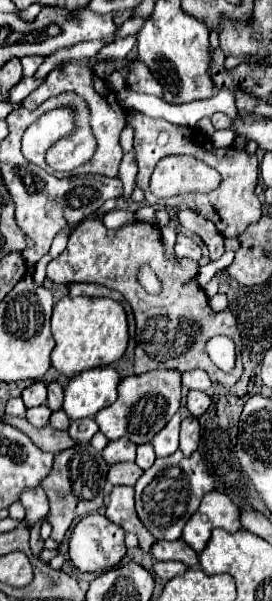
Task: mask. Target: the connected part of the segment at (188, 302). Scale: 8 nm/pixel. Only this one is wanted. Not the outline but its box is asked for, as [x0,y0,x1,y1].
[46,219,244,387]

